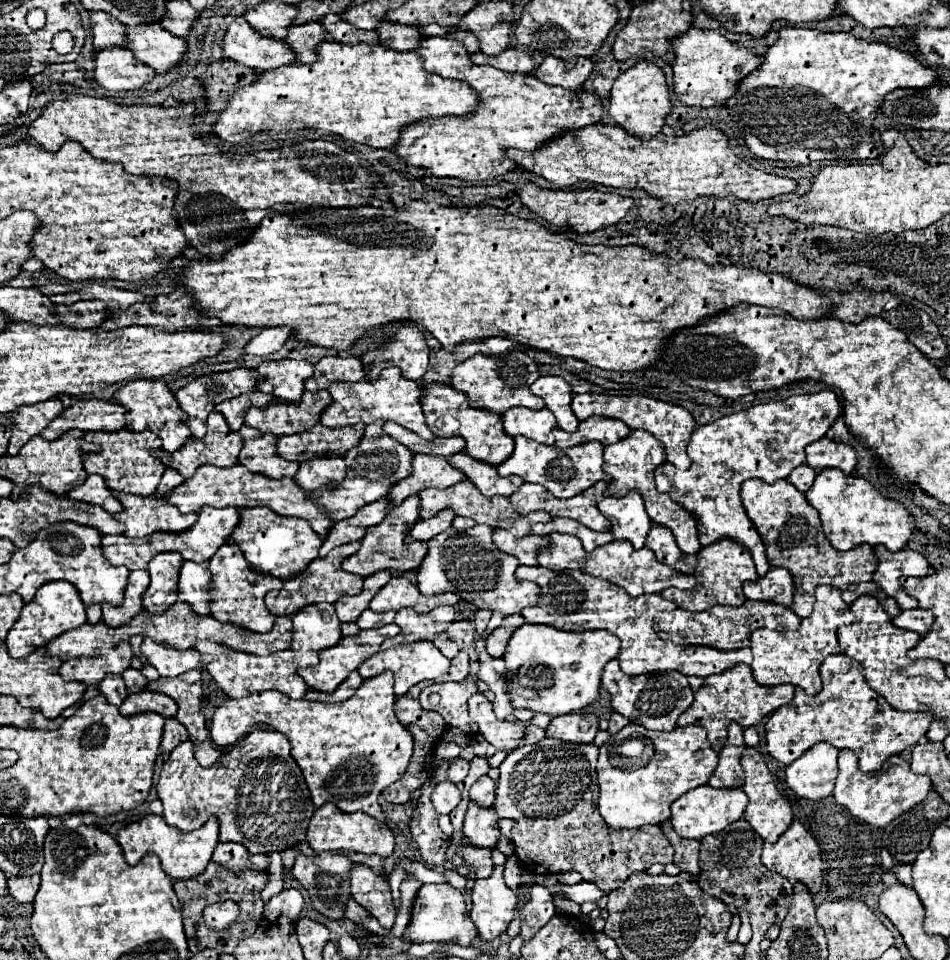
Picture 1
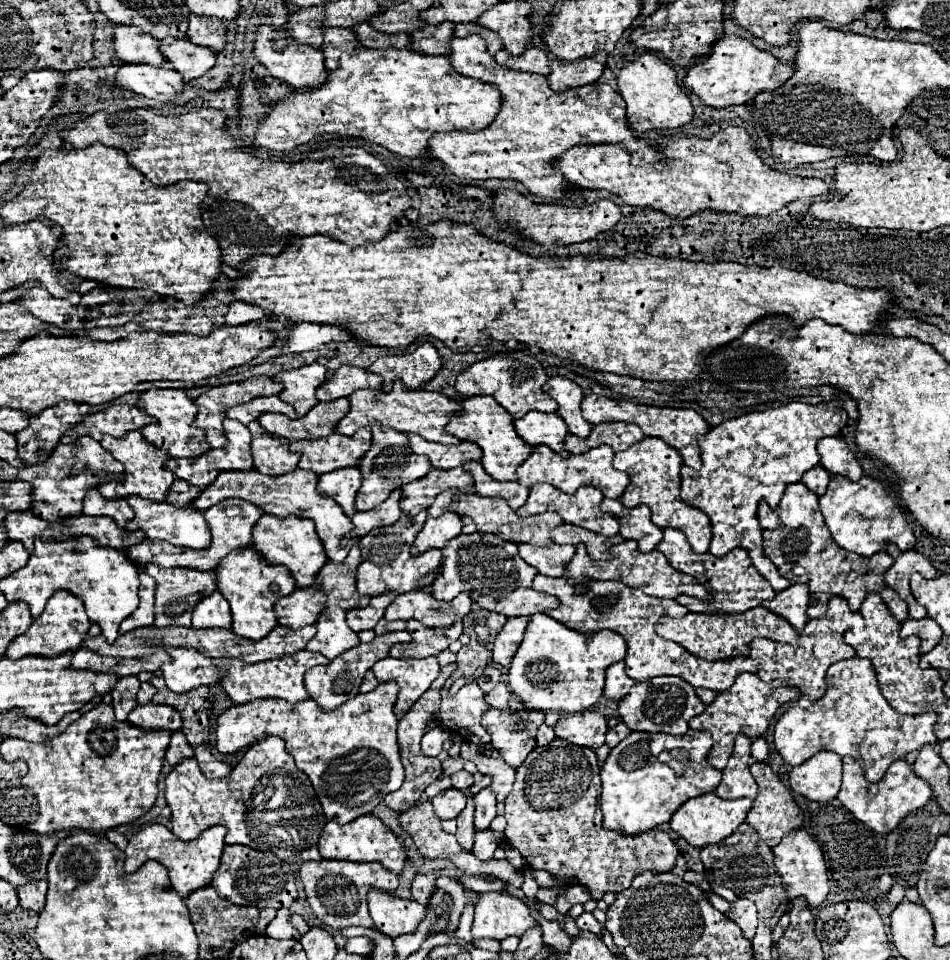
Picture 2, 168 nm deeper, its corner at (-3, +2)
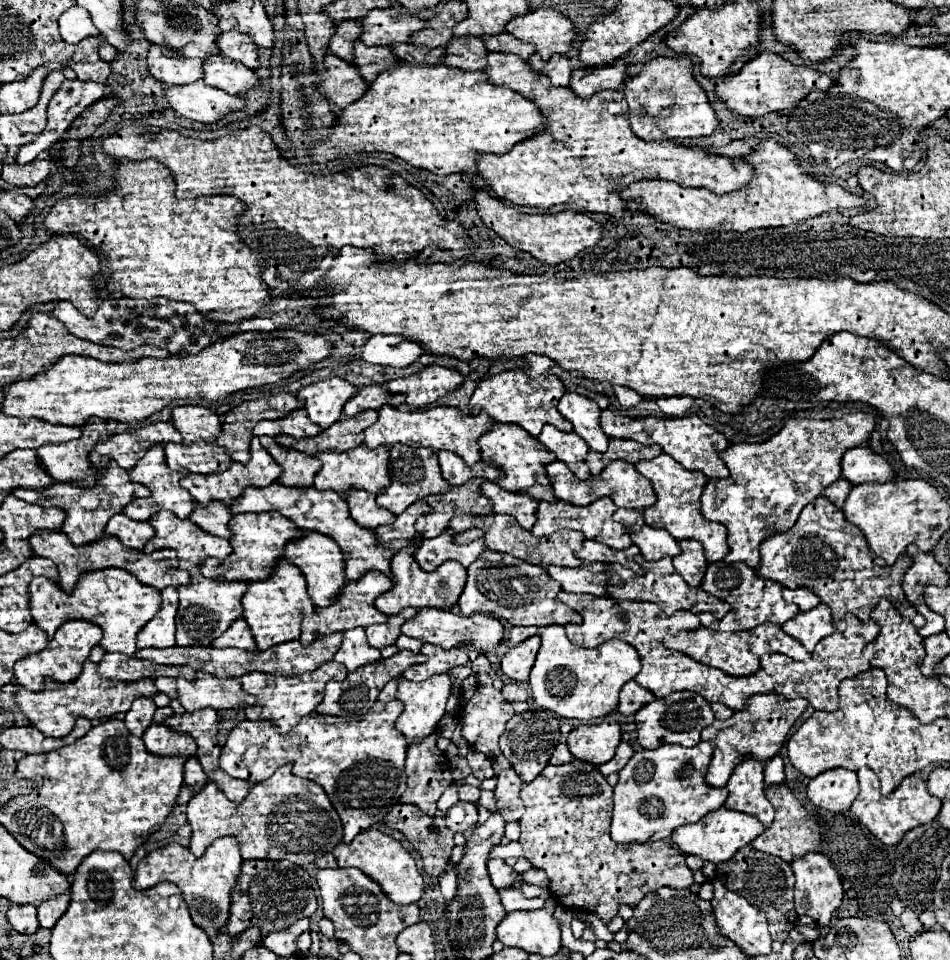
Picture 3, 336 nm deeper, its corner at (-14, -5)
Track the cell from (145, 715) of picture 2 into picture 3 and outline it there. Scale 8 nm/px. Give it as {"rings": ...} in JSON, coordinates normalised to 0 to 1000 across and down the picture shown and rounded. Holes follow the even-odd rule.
{"rings":[[[159,754],[151,763],[151,773],[157,783],[169,788],[205,788],[207,775],[201,767],[184,763],[174,754]]]}

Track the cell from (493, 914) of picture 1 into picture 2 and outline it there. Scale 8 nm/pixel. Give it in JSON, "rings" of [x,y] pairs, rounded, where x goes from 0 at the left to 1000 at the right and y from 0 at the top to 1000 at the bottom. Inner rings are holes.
{"rings":[[[507,930],[501,943],[497,974],[528,980],[533,976],[552,974],[560,964],[566,964],[566,959],[547,936],[533,930]]]}

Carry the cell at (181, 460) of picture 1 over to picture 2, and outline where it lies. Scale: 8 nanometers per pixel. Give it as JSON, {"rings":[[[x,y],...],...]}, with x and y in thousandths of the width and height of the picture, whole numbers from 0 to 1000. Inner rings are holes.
{"rings":[[[236,436],[236,449],[240,455],[240,464],[236,468],[221,468],[217,474],[206,476],[206,478],[177,478],[175,489],[179,489],[187,499],[194,499],[200,505],[211,507],[211,509],[219,507],[229,497],[229,493],[234,493],[234,491],[263,491],[263,489],[267,489],[261,445],[253,443],[253,439],[246,439],[246,436],[238,439]]]}

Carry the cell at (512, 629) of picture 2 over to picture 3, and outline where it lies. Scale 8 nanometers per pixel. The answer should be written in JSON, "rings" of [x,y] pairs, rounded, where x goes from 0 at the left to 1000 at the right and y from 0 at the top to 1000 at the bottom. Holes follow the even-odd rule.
{"rings":[[[559,663],[555,667],[551,667],[548,671],[536,675],[536,679],[525,690],[529,702],[534,706],[538,706],[538,708],[553,710],[557,706],[557,698],[561,694],[561,688],[563,688],[563,681],[567,677],[567,671],[569,671],[569,665],[567,663]]]}

